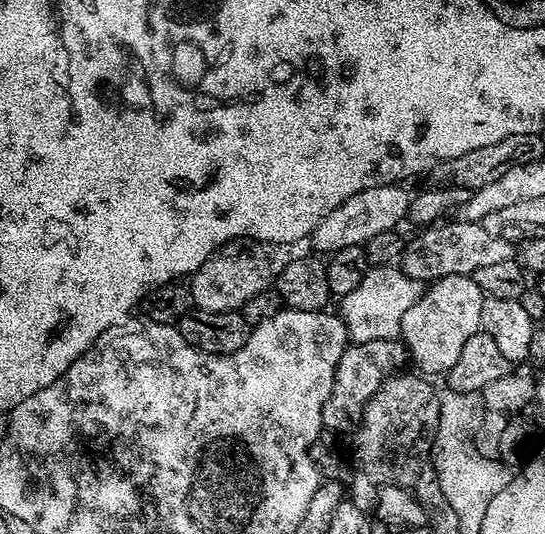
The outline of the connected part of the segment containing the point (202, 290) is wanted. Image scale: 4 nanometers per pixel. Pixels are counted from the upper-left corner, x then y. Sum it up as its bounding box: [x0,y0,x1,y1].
[190,238,274,312]

